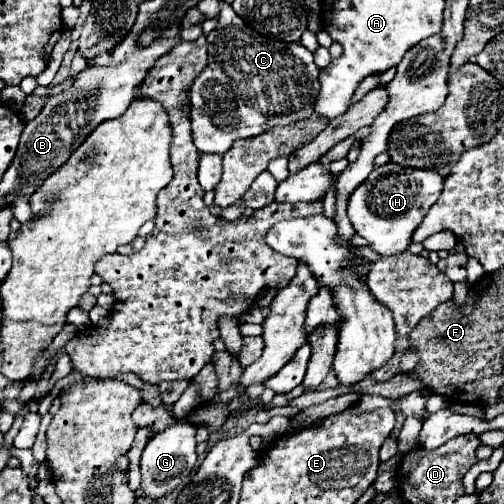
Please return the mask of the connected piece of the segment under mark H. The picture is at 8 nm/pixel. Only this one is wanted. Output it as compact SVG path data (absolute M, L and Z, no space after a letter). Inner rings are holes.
M395 162L379 166L371 172L371 178L363 182L349 198L349 218L359 236L373 244L381 256L405 252L411 244L411 234L425 218L427 210L437 202L443 192L445 176L433 170L405 168Z

